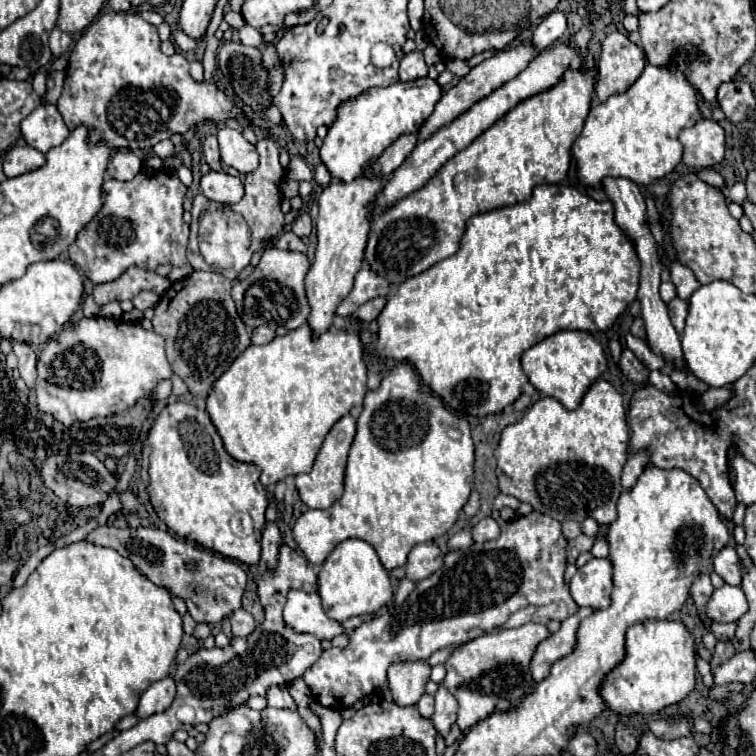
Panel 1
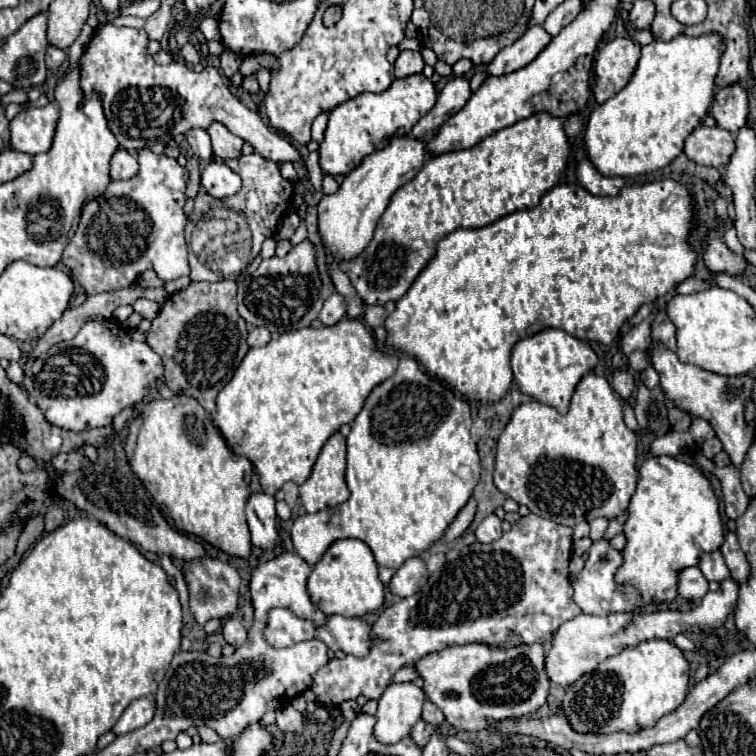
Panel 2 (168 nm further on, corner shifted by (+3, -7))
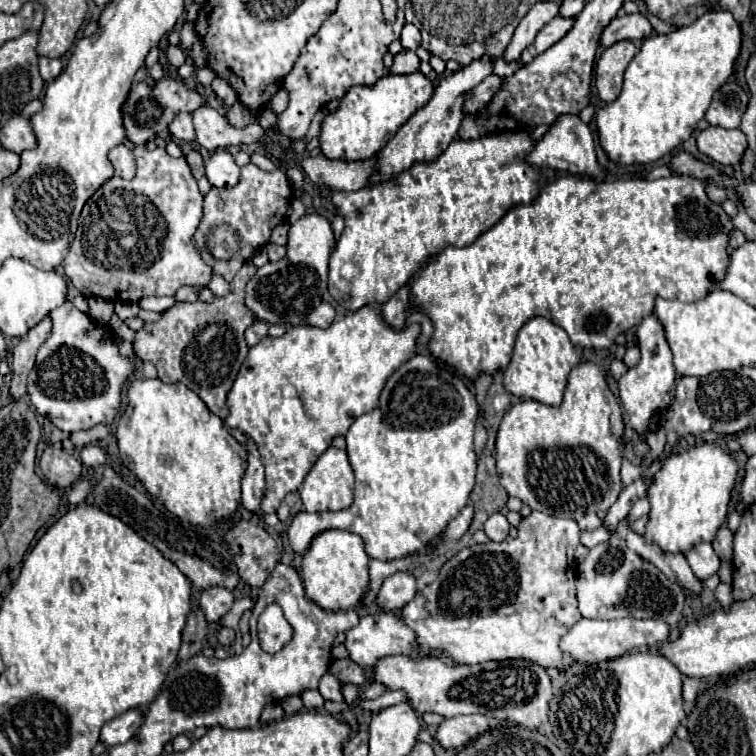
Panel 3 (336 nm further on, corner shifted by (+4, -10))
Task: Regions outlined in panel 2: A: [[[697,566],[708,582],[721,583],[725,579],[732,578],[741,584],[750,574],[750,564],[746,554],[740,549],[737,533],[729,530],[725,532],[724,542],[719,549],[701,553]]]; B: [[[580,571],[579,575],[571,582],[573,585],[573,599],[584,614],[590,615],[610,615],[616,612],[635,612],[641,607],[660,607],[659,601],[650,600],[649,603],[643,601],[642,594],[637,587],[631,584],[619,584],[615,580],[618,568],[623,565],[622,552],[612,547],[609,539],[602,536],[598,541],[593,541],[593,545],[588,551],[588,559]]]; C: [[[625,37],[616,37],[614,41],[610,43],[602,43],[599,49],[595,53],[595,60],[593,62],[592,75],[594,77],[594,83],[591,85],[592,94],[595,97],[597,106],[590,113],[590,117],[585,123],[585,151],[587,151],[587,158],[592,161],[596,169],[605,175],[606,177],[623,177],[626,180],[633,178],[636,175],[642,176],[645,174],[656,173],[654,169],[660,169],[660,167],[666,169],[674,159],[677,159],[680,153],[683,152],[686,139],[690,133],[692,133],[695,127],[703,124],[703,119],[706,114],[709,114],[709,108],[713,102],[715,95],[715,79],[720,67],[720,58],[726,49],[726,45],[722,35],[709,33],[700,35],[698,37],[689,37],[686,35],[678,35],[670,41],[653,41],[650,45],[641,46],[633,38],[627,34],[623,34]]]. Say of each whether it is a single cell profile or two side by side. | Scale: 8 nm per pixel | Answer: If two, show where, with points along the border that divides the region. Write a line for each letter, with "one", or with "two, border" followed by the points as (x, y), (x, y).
A: two, border (719, 549), (725, 563), (731, 577)
B: one
C: two, border (641, 46), (635, 68), (625, 85), (611, 97), (598, 104)

